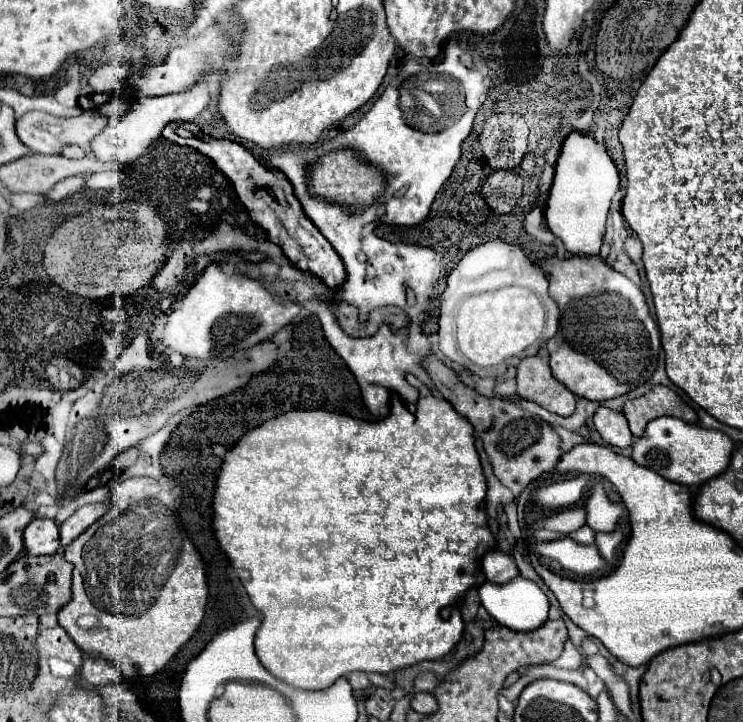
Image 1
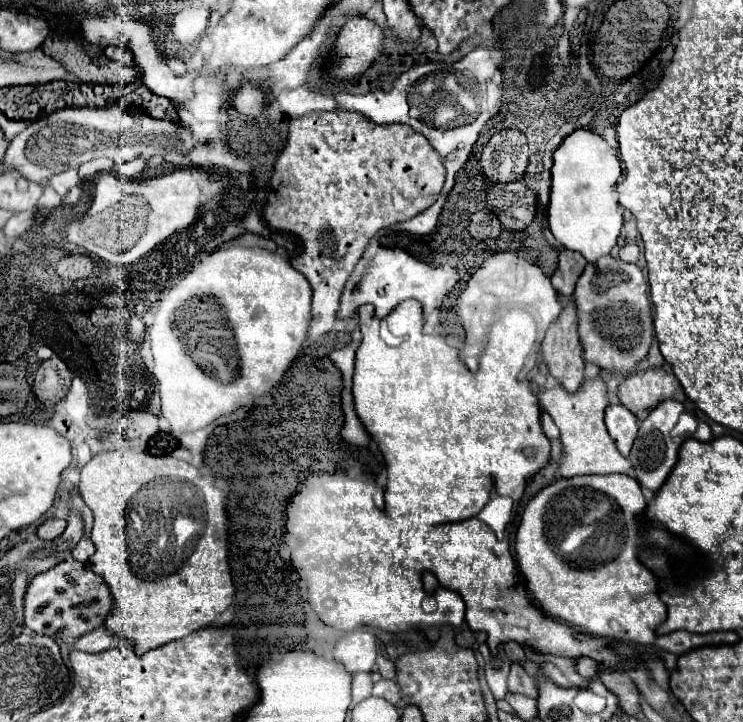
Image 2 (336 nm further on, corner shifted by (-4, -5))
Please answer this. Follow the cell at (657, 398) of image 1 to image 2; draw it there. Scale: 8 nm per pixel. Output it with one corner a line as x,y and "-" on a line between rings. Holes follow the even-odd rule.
652,367
626,377
618,387
618,399
640,421
644,421
664,399
686,401
686,395
674,373
664,367

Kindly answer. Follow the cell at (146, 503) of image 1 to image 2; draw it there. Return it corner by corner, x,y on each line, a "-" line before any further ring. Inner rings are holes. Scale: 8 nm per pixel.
118,447
118,449
110,449
110,451
102,451
98,455
92,457
92,461
88,461
82,469
80,469
80,493
82,493
82,501
90,507
92,515
94,515
94,525
92,525
92,533
90,539
96,547
96,553
90,559
90,567
94,573
102,575
104,581
110,585
112,595
114,595
114,607
106,619
106,627
114,633
118,633
122,639
134,641
136,653
146,653
152,649
158,649
170,641
182,639
194,633
199,629
206,628
206,625
214,623
216,617
228,609
228,605
232,603
234,597
234,583
232,583
232,575
230,575
230,565
228,565
228,539
226,533
228,531
228,517
226,517
226,495
214,485
214,479
208,475
202,475
196,467
192,467
190,463
182,461
182,459
174,459
170,455
152,455
146,449
132,449
132,447
-
176,519
186,519
186,527
180,529
176,527

